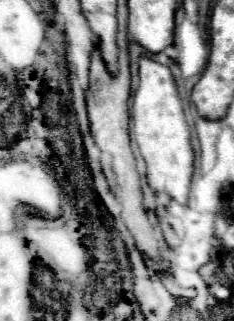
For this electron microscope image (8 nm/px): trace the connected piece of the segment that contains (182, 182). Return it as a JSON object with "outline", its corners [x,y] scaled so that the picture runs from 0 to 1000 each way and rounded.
{"outline":[[[607,174],[598,181],[598,268],[564,336],[564,436],[590,449],[624,505],[624,555],[641,586],[709,598],[761,629],[803,623],[803,579],[829,530],[829,474],[812,455],[812,405],[786,368],[778,312],[761,299],[726,212]]]}

